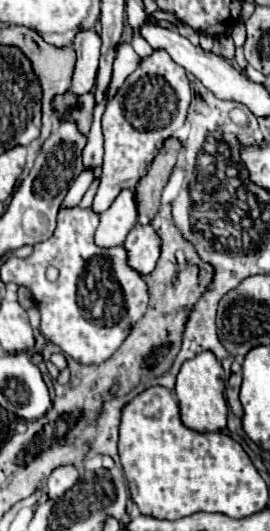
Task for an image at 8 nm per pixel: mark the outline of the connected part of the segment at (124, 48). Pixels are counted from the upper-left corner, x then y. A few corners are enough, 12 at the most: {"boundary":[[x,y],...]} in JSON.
{"boundary":[[120,42],[114,58],[110,96],[140,64],[128,42]]}

